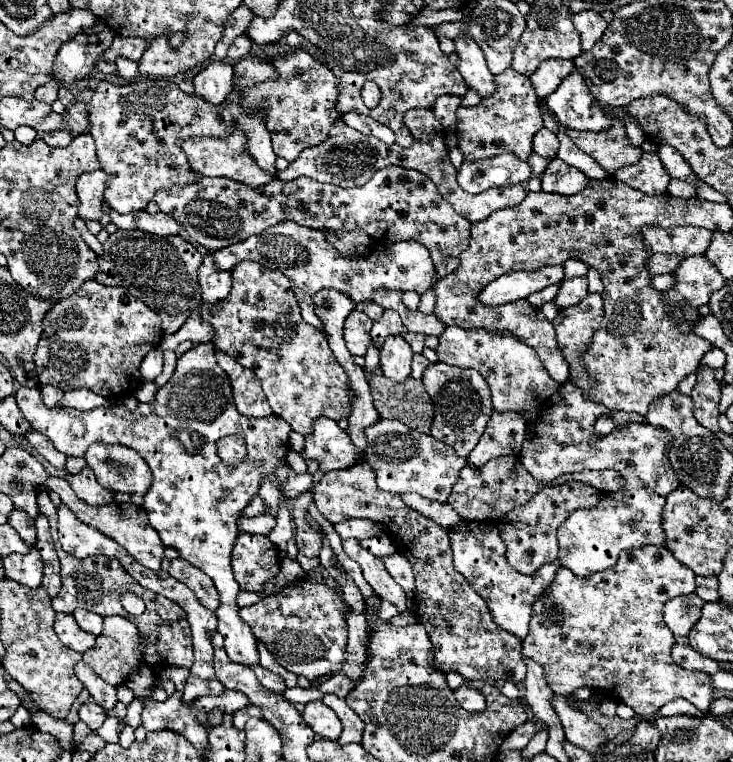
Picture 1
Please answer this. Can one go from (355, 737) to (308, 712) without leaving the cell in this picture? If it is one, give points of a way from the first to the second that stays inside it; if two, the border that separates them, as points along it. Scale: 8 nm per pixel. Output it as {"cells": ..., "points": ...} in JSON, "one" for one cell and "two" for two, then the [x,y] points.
{"cells":"two","points":[[322,700],[331,709],[333,709],[333,711],[335,711],[337,717],[341,720],[342,733],[339,739],[337,739],[337,741]]}

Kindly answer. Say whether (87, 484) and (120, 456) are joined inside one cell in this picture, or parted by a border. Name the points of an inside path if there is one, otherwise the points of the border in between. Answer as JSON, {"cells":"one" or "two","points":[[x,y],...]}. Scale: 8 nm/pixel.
{"cells":"two","points":[[86,467],[95,472],[97,481],[103,487],[106,487],[107,489],[114,491],[115,493]]}

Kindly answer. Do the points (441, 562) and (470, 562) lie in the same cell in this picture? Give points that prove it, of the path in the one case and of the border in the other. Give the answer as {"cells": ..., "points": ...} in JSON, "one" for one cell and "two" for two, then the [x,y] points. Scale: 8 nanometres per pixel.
{"cells":"two","points":[[447,529],[455,569],[485,600],[486,608],[489,608],[493,621],[499,627],[509,632]]}

